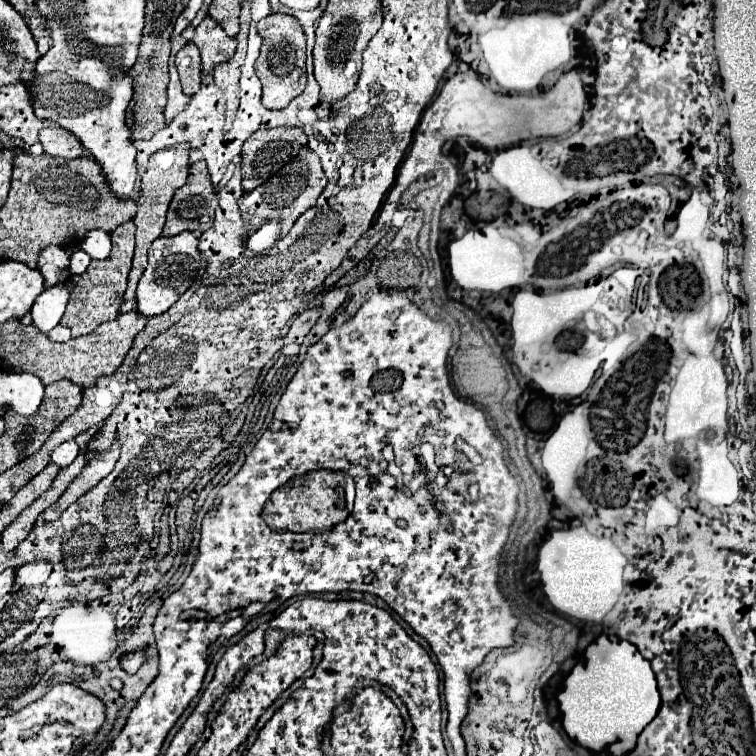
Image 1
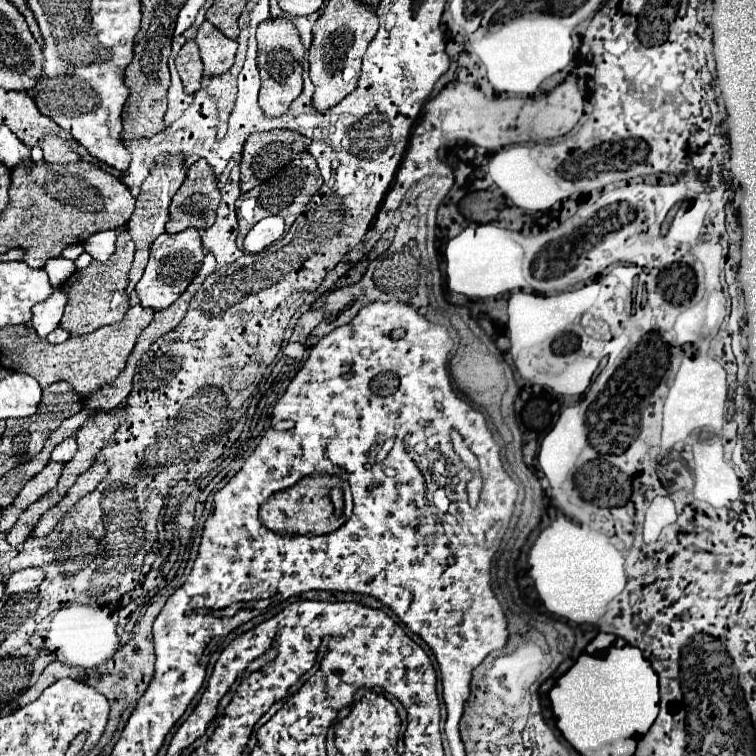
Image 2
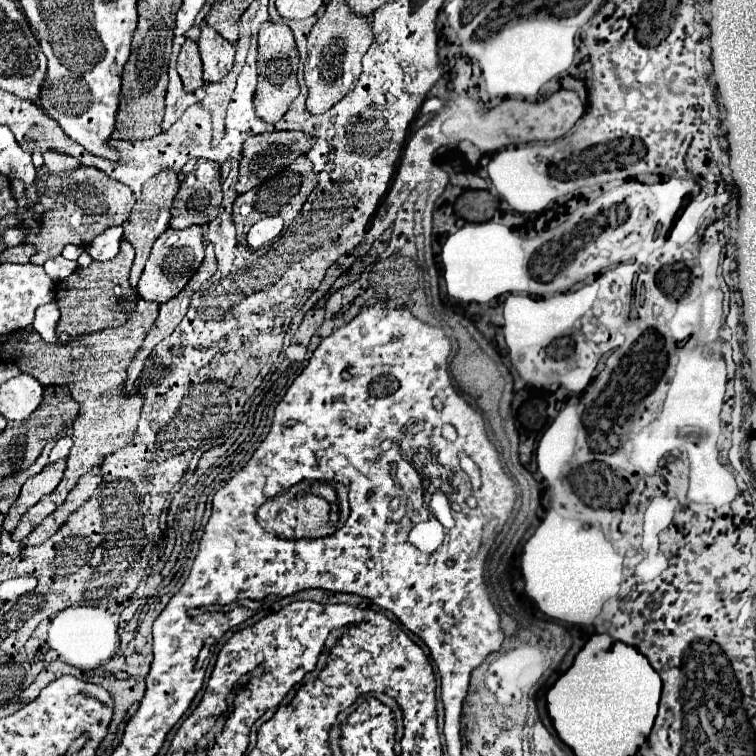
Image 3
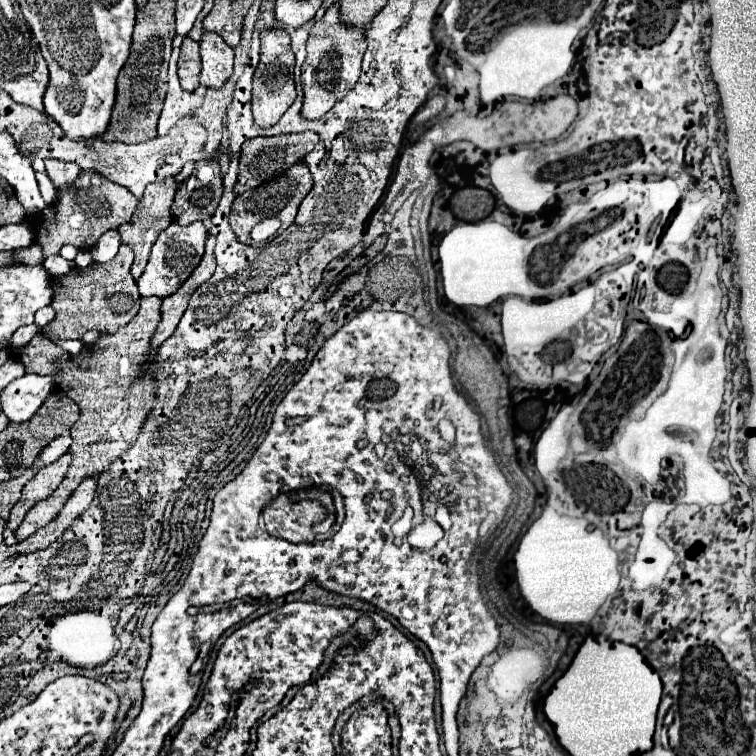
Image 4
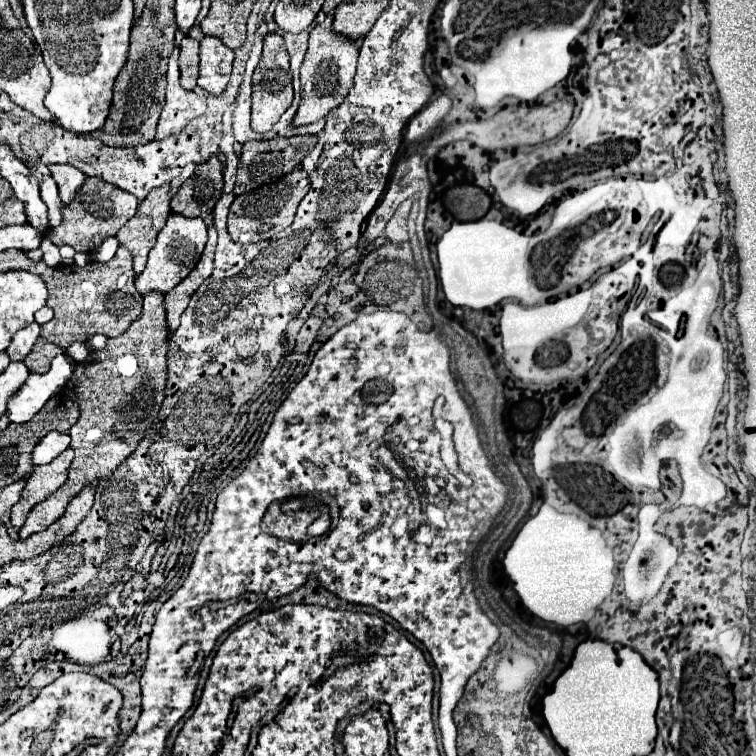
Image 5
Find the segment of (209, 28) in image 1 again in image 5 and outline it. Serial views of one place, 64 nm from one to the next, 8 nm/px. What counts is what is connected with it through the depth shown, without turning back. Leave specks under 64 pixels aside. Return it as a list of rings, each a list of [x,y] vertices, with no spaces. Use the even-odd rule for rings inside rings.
[[[206,36],[200,42],[200,78],[198,86],[212,96],[220,96],[232,72],[234,52],[216,36]]]

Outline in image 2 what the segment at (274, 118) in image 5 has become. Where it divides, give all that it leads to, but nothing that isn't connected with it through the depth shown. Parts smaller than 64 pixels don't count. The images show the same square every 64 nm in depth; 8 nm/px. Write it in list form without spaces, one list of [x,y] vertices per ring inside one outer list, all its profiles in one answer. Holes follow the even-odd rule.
[[[268,18],[260,22],[256,38],[258,38],[258,70],[262,76],[258,104],[266,116],[280,116],[302,92],[304,46],[300,42],[298,30],[288,18]]]

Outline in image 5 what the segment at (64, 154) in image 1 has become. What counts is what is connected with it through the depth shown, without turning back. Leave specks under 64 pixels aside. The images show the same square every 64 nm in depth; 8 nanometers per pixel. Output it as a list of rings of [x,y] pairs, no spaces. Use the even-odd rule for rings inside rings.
[[[50,166],[50,172],[52,172],[52,178],[56,180],[58,188],[60,188],[60,198],[64,204],[70,204],[76,196],[76,192],[80,190],[80,184],[86,180],[86,176],[72,168],[72,166]]]

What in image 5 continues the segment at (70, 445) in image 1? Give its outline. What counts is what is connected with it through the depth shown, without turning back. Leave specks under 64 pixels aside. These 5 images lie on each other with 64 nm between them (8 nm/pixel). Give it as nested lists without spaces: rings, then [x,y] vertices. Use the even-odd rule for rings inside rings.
[[[48,432],[32,450],[32,464],[38,466],[38,464],[48,464],[52,462],[58,454],[62,454],[66,448],[70,446],[70,436],[68,434],[62,434],[62,432]]]

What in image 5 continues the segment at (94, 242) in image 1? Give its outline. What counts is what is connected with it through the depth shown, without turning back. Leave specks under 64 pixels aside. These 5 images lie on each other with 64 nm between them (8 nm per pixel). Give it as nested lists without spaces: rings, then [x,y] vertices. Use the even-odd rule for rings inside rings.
[[[108,238],[108,240],[104,240],[104,244],[102,244],[100,248],[96,248],[96,252],[92,252],[90,256],[92,256],[94,262],[104,264],[104,262],[112,260],[112,256],[116,254],[116,250],[118,250],[118,240],[116,240],[116,238]]]

